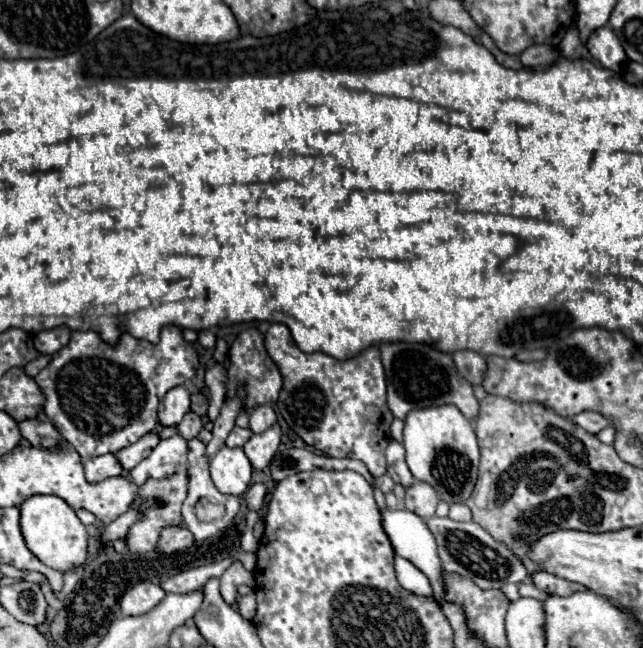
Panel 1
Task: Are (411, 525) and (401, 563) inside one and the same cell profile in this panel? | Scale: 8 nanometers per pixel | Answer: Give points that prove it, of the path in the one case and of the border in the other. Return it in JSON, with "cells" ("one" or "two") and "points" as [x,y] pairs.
{"cells":"two","points":[[395,555],[406,558],[406,560],[415,564],[416,568],[419,568],[420,572],[424,573],[424,576],[428,577],[433,590],[433,597]]}

